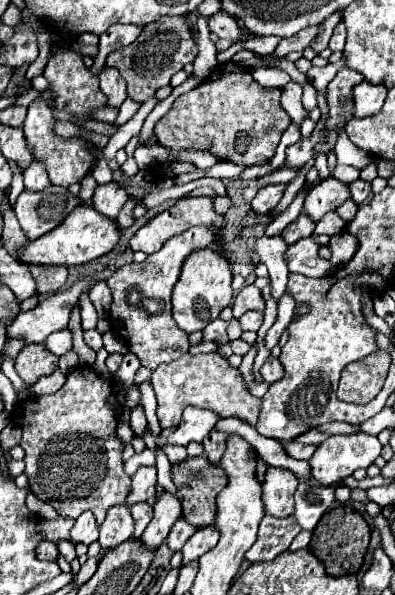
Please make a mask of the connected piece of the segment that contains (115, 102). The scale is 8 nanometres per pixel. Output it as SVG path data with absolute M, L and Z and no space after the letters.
M105 65L97 77L101 83L101 91L107 93L109 97L107 105L121 107L121 103L127 99L127 93L125 93L125 79L119 75L119 71L115 67Z

